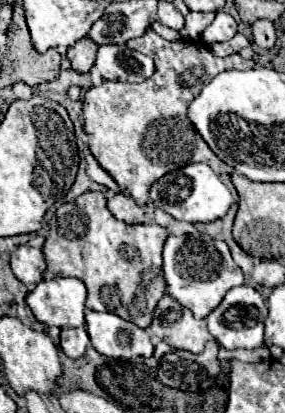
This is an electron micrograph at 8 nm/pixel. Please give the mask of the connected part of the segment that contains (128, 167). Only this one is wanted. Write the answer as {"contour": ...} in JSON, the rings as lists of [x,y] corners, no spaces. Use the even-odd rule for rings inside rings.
{"contour":[[[147,29],[137,39],[129,39],[127,47],[151,57],[155,61],[155,73],[143,83],[103,81],[85,93],[83,127],[89,135],[89,149],[97,163],[137,201],[139,207],[149,203],[149,187],[157,179],[187,163],[203,161],[215,173],[231,173],[233,167],[223,163],[195,131],[187,117],[187,107],[199,95],[201,87],[217,73],[227,69],[253,69],[255,61],[247,61],[241,55],[217,57],[205,43],[165,41],[153,29]]]}

